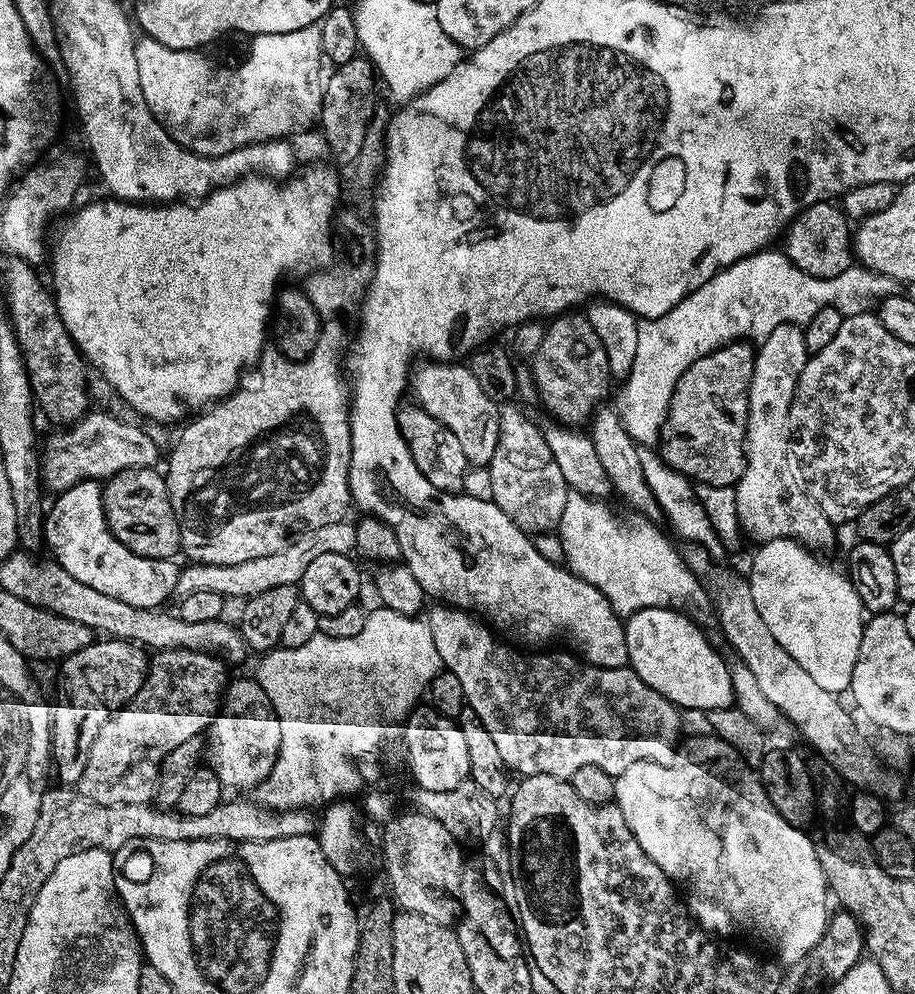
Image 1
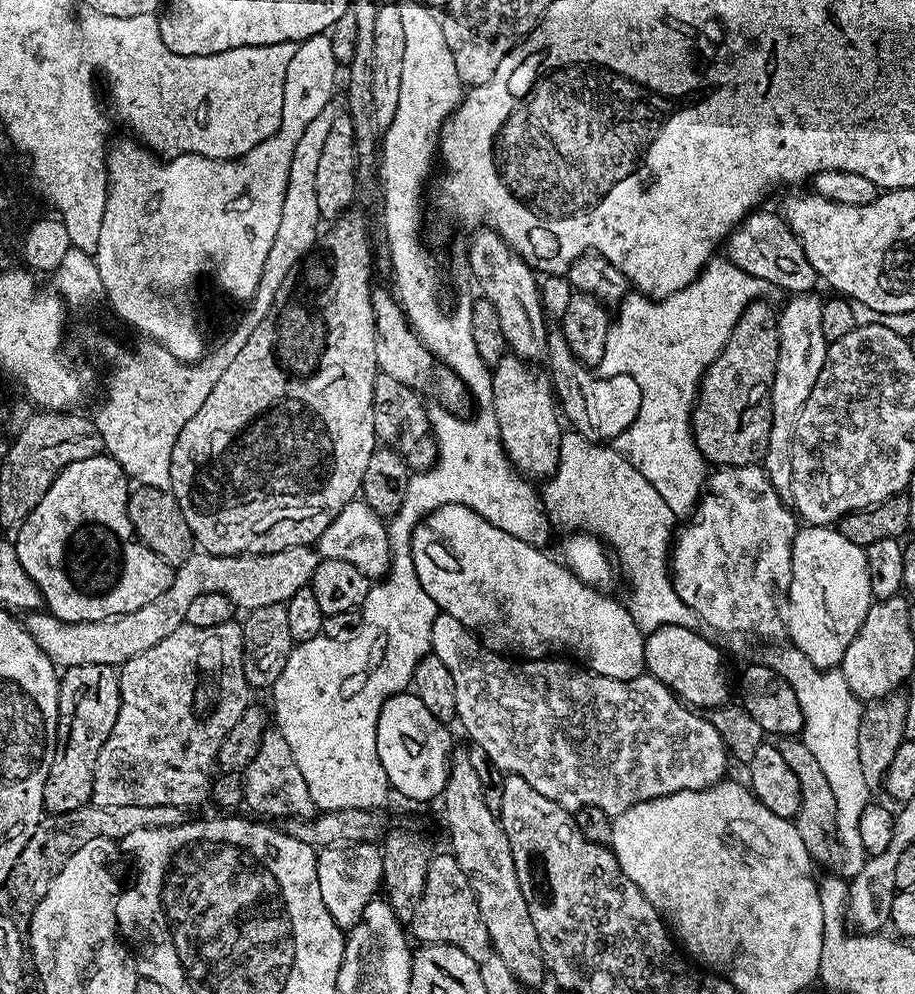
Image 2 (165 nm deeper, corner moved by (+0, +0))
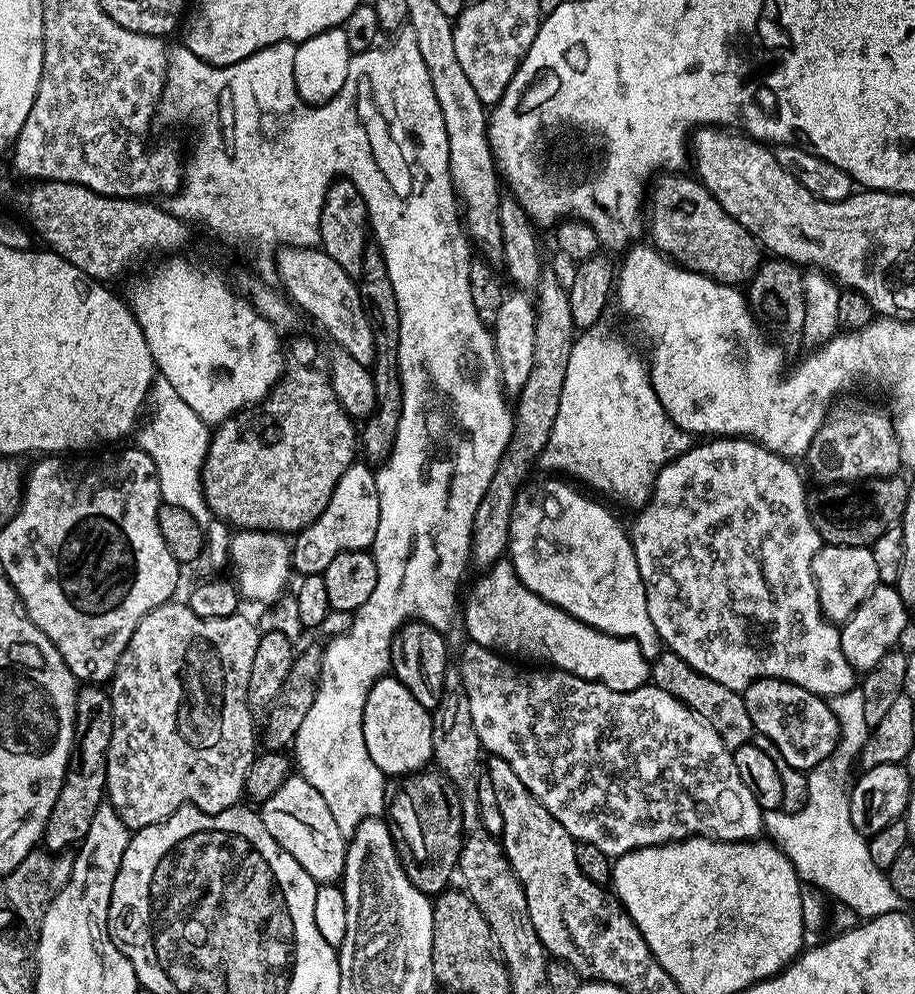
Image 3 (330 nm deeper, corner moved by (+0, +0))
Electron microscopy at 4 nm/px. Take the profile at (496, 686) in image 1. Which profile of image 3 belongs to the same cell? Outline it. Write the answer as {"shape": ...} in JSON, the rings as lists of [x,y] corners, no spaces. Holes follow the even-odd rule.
{"shape":[[[468,642],[465,645],[460,652],[458,671],[466,690],[466,698],[470,698],[470,714],[474,718],[474,730],[478,730],[481,749],[510,762],[514,774],[522,778],[526,790],[530,790],[530,794],[538,798],[538,802],[542,802],[542,806],[546,806],[546,810],[554,814],[558,822],[562,822],[573,840],[594,843],[605,855],[612,858],[617,853],[630,852],[634,848],[670,844],[673,840],[686,840],[690,836],[710,836],[713,840],[754,840],[764,832],[764,813],[758,802],[754,802],[754,794],[746,790],[746,782],[738,778],[738,766],[734,766],[732,752],[705,720],[700,719],[688,705],[680,701],[679,695],[655,686],[645,686],[629,692],[610,690],[602,683],[583,680],[569,672],[521,666],[491,648],[483,648],[481,644]]]}

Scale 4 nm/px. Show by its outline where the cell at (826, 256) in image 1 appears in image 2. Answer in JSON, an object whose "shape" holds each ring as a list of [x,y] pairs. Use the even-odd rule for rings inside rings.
{"shape":[[[753,211],[744,217],[742,223],[727,237],[728,244],[727,259],[737,264],[746,274],[750,274],[759,280],[765,280],[773,289],[785,288],[788,294],[808,294],[812,288],[818,284],[818,277],[814,266],[806,258],[806,250],[800,245],[800,239],[792,232],[792,227],[788,225],[787,219],[783,215],[775,216],[772,212]]]}

